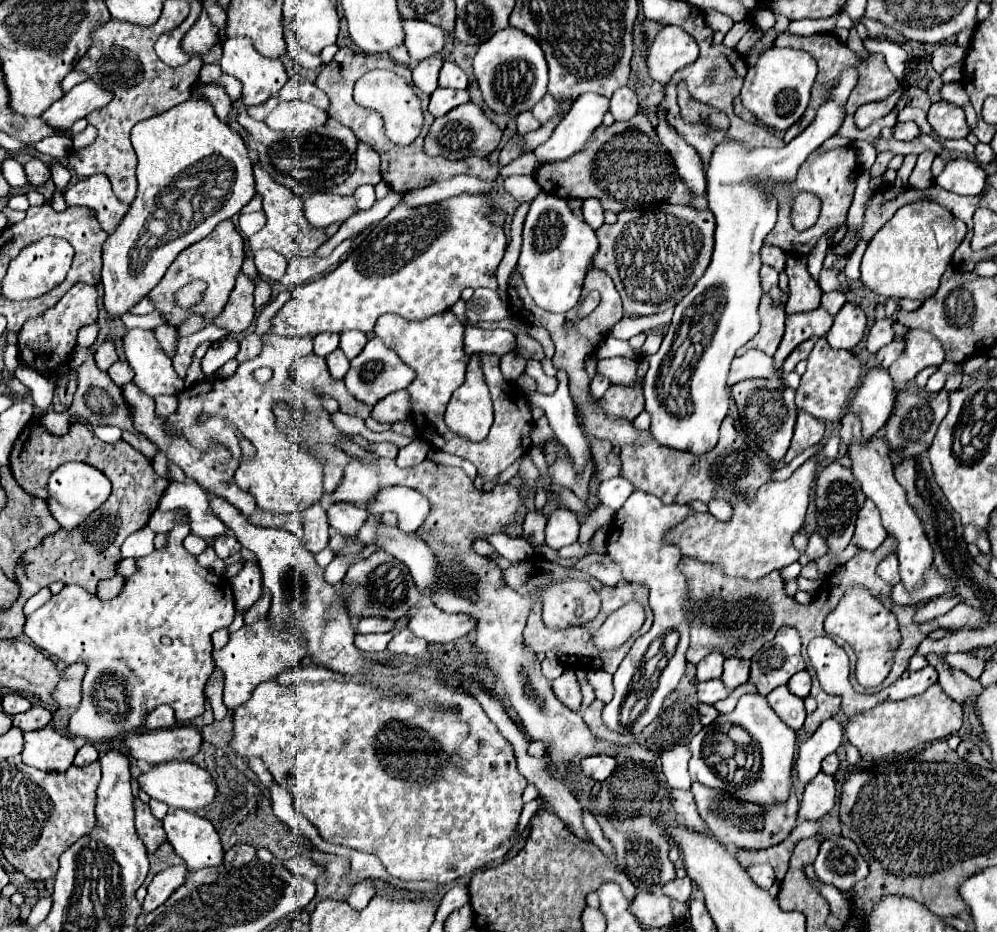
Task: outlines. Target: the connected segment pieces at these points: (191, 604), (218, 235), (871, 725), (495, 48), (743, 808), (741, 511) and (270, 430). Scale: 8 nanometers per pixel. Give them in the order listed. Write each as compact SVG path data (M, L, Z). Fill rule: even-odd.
M179 519L179 523L167 533L165 547L137 559L137 571L125 579L119 597L101 601L97 595L79 585L65 585L57 595L51 597L47 605L27 617L23 633L37 647L65 663L87 665L83 677L83 699L77 711L69 717L67 725L71 735L85 737L93 743L115 745L119 735L141 731L143 719L159 705L173 707L177 721L191 721L205 711L203 689L215 669L211 655L211 633L231 625L235 617L235 597L225 577L211 575L211 571L205 571L197 565L195 555L183 549L183 539L189 535L189 531L191 521Z
M223 221L219 223L211 235L207 235L205 239L201 239L199 243L193 243L191 247L187 247L187 251L181 251L175 259L175 263L171 263L171 267L167 269L167 273L163 275L163 279L149 291L149 299L155 301L157 309L161 313L165 313L165 319L169 325L179 325L181 321L185 321L189 315L193 313L203 313L207 321L211 321L215 315L219 315L223 311L223 307L229 301L229 293L235 287L235 279L241 273L241 265L245 261L245 247L243 247L243 237L241 233L235 229L233 221ZM193 281L205 281L207 283L207 291L203 293L203 303L197 303L195 307L191 307L193 311L183 311L183 307L179 307L175 303L175 291L179 291L179 287L185 287L187 283Z
M939 683L931 685L925 693L902 701L885 702L853 719L845 727L845 735L851 745L855 745L865 763L875 765L887 757L907 755L911 751L923 749L935 739L947 739L959 733L963 727L963 707L949 699Z
M507 27L497 31L485 41L473 61L473 73L483 93L485 105L495 113L517 117L523 111L531 111L539 99L547 93L547 61L539 43L527 33Z
M693 783L691 793L695 797L701 819L707 823L707 827L715 835L715 839L727 847L739 847L739 849L751 849L751 851L769 849L773 845L779 845L781 841L785 841L797 825L799 803L797 803L795 793L791 793L787 803L777 805L777 807L757 807L751 803L741 803L737 799L723 795L723 791L709 789L701 783Z
M813 455L797 471L793 471L789 479L765 483L751 505L745 501L733 505L735 513L727 523L717 521L709 513L691 513L683 523L671 529L667 541L679 545L681 553L687 557L721 565L727 575L759 579L771 571L779 571L799 559L799 551L793 547L791 537L803 527L809 493L815 487L819 465L819 457Z
M267 337L263 351L259 357L241 363L233 377L227 379L215 379L215 381L201 381L191 385L189 389L179 393L179 407L175 413L171 413L165 419L165 429L171 435L183 437L187 443L191 443L195 449L209 451L213 445L223 445L233 459L241 459L241 449L235 439L233 425L241 427L241 433L255 445L257 455L245 463L239 465L233 481L247 493L255 497L257 509L283 515L283 513L295 513L311 507L313 503L321 501L323 497L323 477L325 477L325 465L311 453L317 445L333 445L337 449L343 447L343 443L351 441L351 435L339 431L331 423L331 415L323 407L323 399L311 391L301 389L291 377L289 369L291 365L313 351L313 339L299 337L299 339L287 339L287 337ZM257 367L271 367L273 379L265 385L259 385L253 379L253 371ZM275 399L293 399L291 403L297 403L301 407L309 409L309 421L303 419L303 425L297 425L297 431L303 433L303 449L293 445L283 433L275 427L275 417L271 413L271 403ZM199 413L213 415L205 425L197 423Z

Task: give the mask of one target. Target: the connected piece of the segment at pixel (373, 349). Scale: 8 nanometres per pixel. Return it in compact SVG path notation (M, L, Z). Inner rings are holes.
M373 337L367 341L363 351L355 359L351 359L351 369L347 371L343 381L355 399L367 405L375 405L389 393L407 389L413 383L413 379L415 379L415 371L407 367L407 363L403 363L403 359L399 359L399 355L395 355L395 351L391 351L379 337Z

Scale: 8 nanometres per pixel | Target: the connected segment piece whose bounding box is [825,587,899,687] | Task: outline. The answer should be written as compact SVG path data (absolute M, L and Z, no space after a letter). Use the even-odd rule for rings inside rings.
M849 587L839 605L827 615L825 631L827 635L839 635L855 649L859 657L855 675L861 685L881 685L881 681L887 677L891 669L891 657L893 649L899 643L899 631L895 615L877 597L873 597L865 587Z

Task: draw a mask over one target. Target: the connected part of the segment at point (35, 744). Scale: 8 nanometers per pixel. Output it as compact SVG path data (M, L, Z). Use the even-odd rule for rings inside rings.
M51 727L25 733L23 763L43 771L65 771L73 765L77 747L71 737L65 737Z

